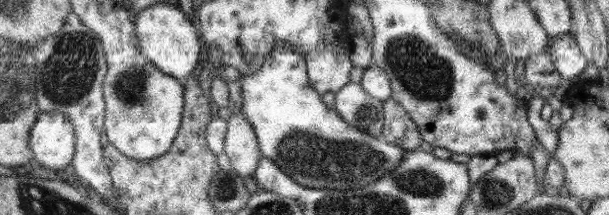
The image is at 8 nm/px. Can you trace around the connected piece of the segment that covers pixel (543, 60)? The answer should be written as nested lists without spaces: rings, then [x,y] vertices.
[[[547,46],[541,54],[529,56],[525,60],[524,78],[526,84],[533,88],[533,94],[539,96],[544,102],[547,102],[547,99],[553,95],[560,76],[549,58]]]

